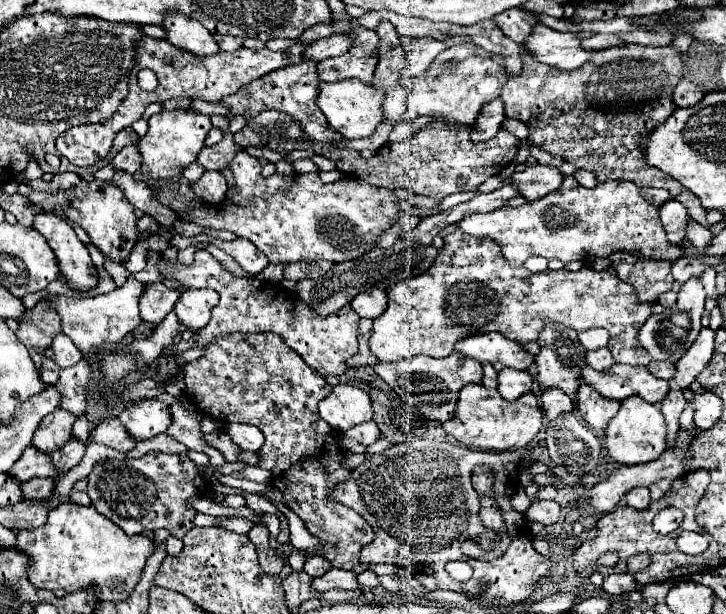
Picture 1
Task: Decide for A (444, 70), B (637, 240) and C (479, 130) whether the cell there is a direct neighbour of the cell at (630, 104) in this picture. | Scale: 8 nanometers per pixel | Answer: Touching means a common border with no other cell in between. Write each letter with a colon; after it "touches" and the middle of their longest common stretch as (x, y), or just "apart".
A: touches (503, 87)
B: touches (622, 180)
C: touches (503, 107)

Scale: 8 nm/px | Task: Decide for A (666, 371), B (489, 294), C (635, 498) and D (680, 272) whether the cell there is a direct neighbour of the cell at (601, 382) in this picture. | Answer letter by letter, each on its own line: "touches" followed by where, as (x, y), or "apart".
A: touches (656, 375)
B: touches (631, 364)
C: apart
D: apart

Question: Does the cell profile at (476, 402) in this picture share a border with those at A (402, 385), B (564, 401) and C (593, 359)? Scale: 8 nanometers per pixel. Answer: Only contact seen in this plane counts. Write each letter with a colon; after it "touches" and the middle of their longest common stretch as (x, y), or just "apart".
A: touches (458, 399)
B: touches (542, 409)
C: apart

